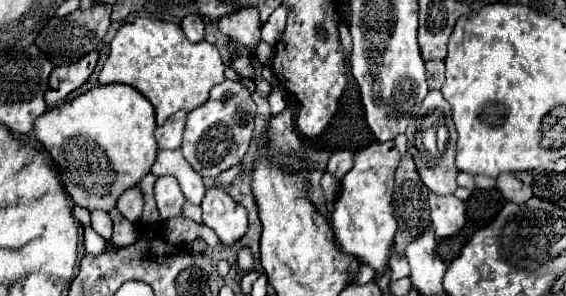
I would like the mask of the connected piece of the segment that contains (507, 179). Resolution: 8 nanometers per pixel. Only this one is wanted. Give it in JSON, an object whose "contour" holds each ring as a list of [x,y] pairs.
{"contour":[[[504,173],[496,179],[498,189],[502,191],[502,195],[512,201],[512,203],[526,203],[526,199],[532,197],[532,189],[528,185],[524,185],[520,179],[516,179],[512,173]]]}

